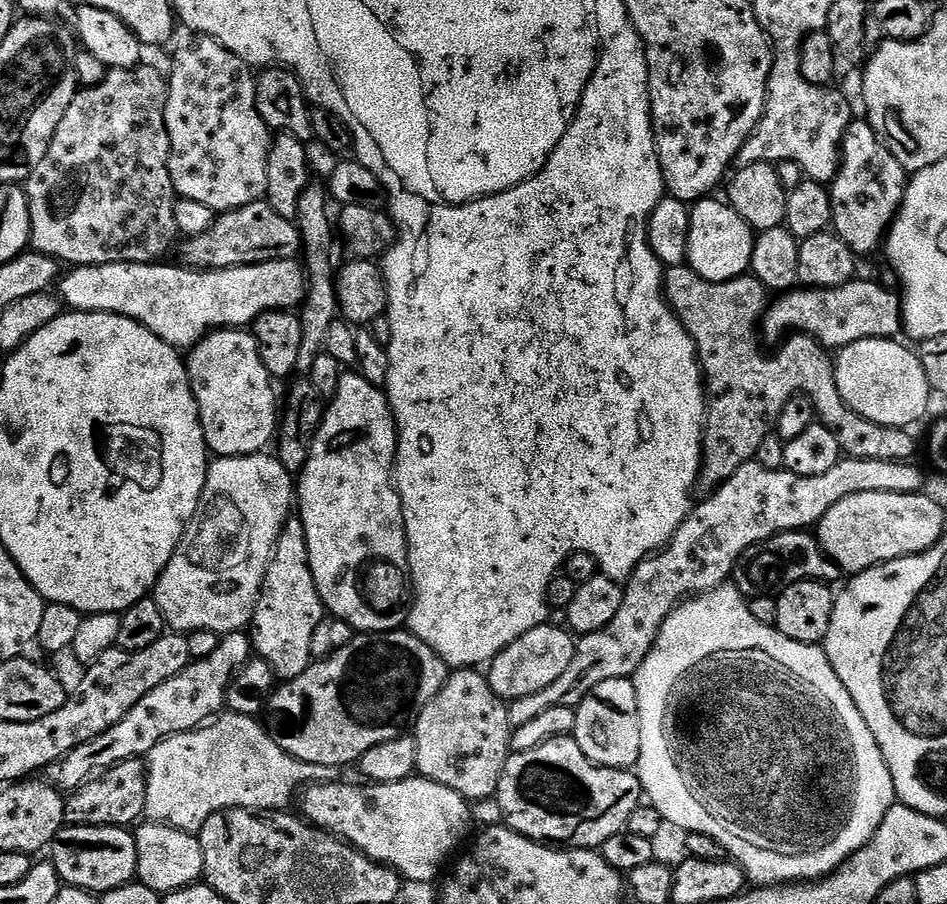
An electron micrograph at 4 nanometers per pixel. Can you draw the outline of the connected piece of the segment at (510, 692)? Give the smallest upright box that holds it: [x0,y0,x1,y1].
[486,624,576,702]

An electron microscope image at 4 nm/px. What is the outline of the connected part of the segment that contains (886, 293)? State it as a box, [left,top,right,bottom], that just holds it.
[762,278,902,350]

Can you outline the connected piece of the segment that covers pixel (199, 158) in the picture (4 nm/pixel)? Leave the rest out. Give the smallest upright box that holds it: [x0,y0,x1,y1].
[166,36,274,214]

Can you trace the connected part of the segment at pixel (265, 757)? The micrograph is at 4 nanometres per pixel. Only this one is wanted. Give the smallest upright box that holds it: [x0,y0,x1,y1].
[144,711,342,834]

